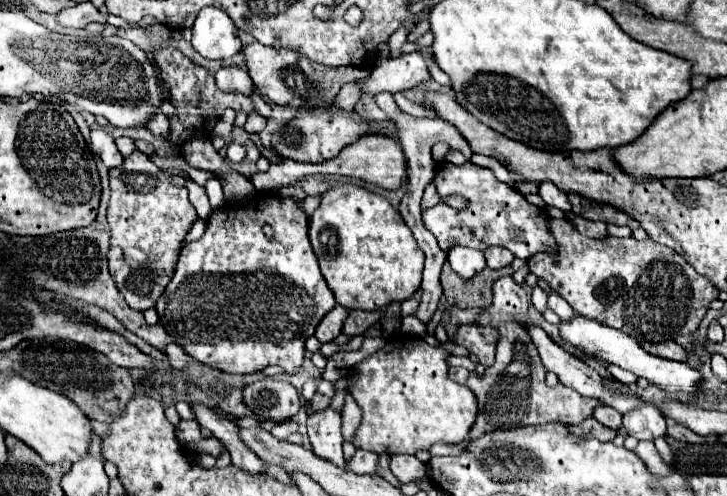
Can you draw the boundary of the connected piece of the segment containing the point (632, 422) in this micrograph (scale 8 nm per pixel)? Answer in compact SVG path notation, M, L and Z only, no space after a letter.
M643 403L629 413L623 415L623 427L629 431L635 439L647 439L653 441L657 437L665 437L665 417L659 413L659 409L651 403Z

